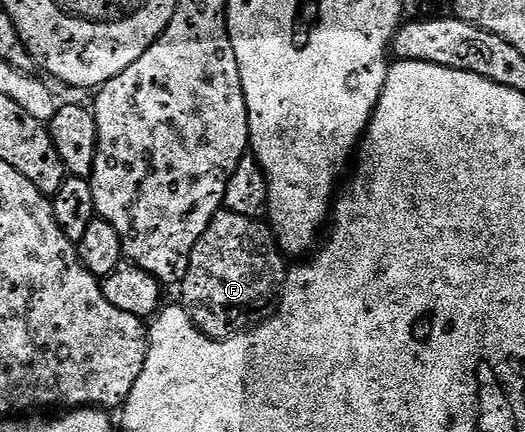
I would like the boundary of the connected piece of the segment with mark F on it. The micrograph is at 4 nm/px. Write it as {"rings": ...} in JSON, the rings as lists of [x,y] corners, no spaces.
{"rings":[[[222,209],[210,221],[206,233],[198,237],[198,245],[194,245],[190,253],[186,277],[178,284],[178,291],[184,298],[183,306],[208,338],[229,339],[231,335],[249,330],[275,316],[280,297],[284,293],[284,284],[288,282],[290,264],[287,261],[289,262],[280,246],[280,240],[276,238],[275,230],[263,218],[251,219]]]}

